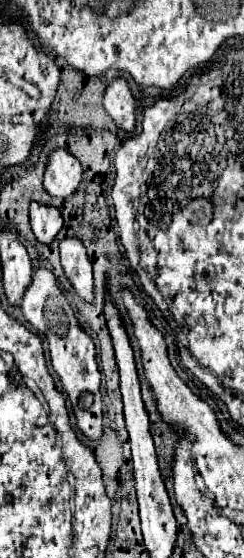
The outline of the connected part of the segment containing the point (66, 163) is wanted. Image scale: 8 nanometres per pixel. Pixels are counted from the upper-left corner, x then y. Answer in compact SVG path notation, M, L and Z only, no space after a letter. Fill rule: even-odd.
M55 149L47 155L43 185L53 197L67 199L81 183L81 165L67 149Z

